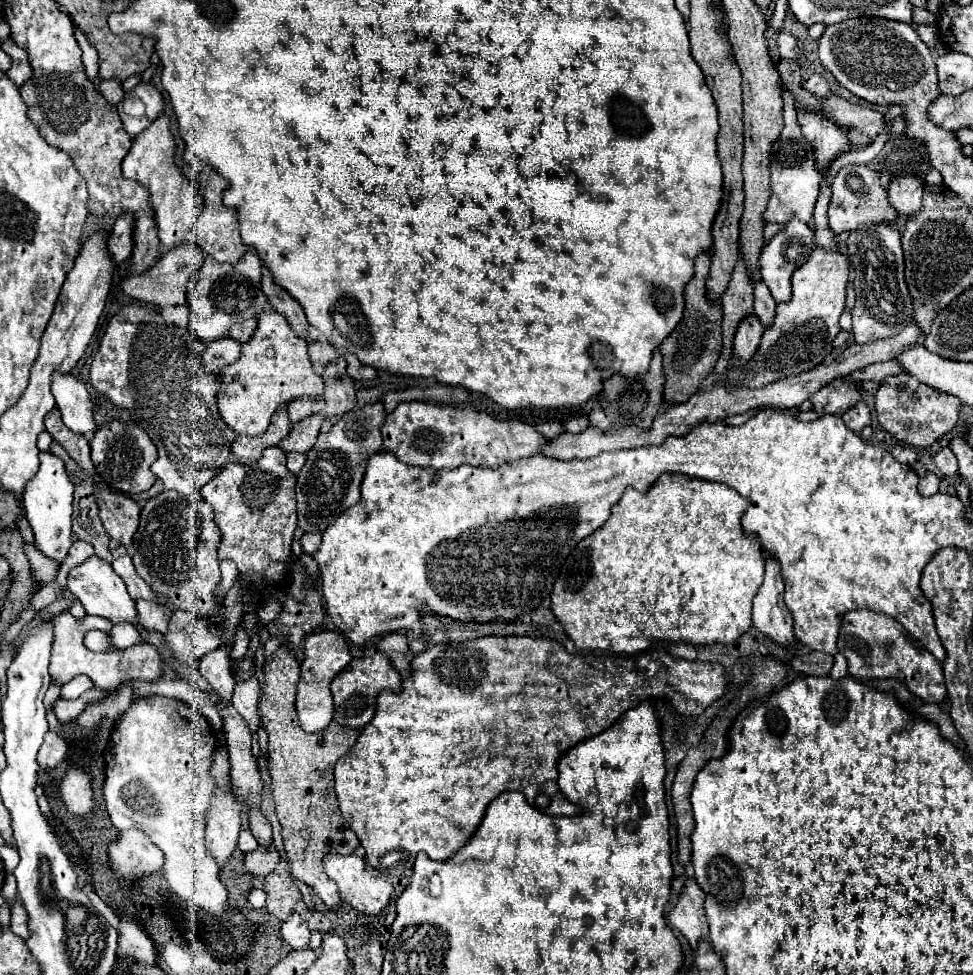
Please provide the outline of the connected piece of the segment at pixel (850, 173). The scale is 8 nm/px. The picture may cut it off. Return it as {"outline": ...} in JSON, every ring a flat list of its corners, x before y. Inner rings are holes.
{"outline":[[861,165,841,167,833,179,831,189,833,189,833,197,829,205,829,225,831,229,835,229,835,233,861,229,869,223,881,223,881,221,893,223,897,219,897,213,891,207,887,193,879,185,877,171,871,167,861,167]]}

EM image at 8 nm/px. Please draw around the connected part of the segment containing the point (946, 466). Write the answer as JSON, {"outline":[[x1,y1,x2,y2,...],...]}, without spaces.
{"outline":[[943,447,935,455,935,465,941,469,943,475,955,475,957,473,957,457,951,453,949,447]]}

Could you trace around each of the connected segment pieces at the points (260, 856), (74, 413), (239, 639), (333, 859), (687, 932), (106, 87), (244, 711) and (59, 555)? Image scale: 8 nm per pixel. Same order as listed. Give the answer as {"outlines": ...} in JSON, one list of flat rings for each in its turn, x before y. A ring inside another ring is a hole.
{"outlines":[[[259,847,251,853,247,853,245,859,243,859,245,869,257,878,264,878,267,873,271,873,277,867,279,861,280,856,275,847,271,847,271,849]],[[53,373,51,391,55,395,57,409,61,411,63,423,71,431,81,435,95,431,93,403,81,379,73,377,73,373]],[[237,627,235,645,233,645,233,651,231,651,231,659,233,659,233,661,243,659,245,653,247,653,247,647,249,647,249,637,245,635,245,631,241,631,241,627]],[[327,853,323,857,323,867,329,879,339,887,341,899,361,913,379,913,387,907,393,885,377,875,373,875,365,861,351,853,339,857,337,853]],[[691,877,685,883,685,889,681,893,677,907,669,913,671,925,687,937,693,949,699,943,699,939,709,937,709,921,705,917,705,899,707,895,699,889,695,879]],[[113,79,101,81,99,91,101,91,101,95,103,95,109,103,113,103,113,105,117,105,119,101,123,101,123,89,121,89,121,83,119,83,119,81,113,81]],[[255,677,245,681,245,683,235,685,235,693,233,693,231,705,243,715,243,719,249,723,249,729,253,733,259,729,259,723,261,723,259,699,261,699,261,691,259,691,259,685,257,685]],[[39,451,39,471,27,483,23,491,23,505,27,511,27,521,35,535,37,549,61,563,71,547,71,511,73,511,73,483,67,477,65,465,51,451]]]}

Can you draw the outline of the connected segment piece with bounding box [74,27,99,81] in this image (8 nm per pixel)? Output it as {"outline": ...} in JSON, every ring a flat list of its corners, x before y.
{"outline":[[76,27,74,29,74,35,80,49,83,51,82,61,86,69,86,74,91,81,96,81,99,70,98,53,79,28]]}

